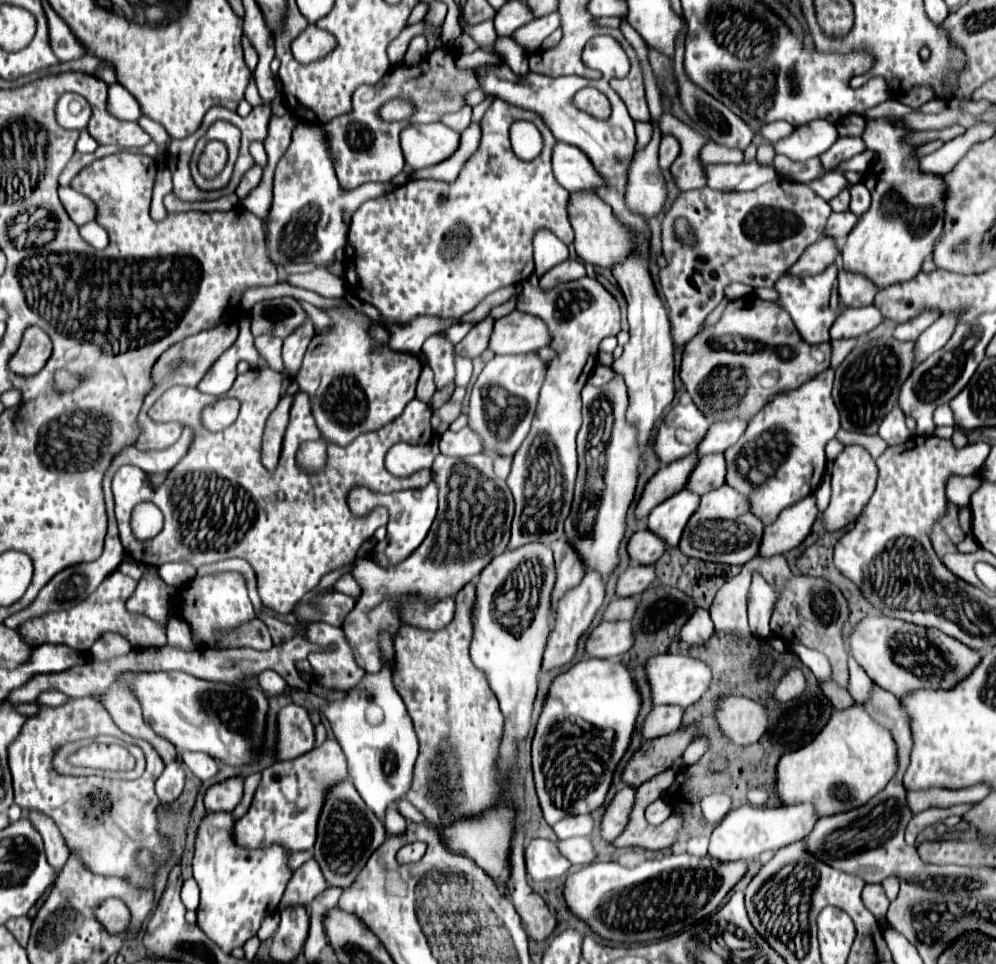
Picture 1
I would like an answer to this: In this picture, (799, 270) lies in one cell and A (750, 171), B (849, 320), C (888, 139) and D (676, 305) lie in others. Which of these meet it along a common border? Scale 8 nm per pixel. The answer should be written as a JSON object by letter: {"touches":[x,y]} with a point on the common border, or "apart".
{"A":"apart","B":"apart","C":{"touches":[840,253]},"D":{"touches":[801,253]}}

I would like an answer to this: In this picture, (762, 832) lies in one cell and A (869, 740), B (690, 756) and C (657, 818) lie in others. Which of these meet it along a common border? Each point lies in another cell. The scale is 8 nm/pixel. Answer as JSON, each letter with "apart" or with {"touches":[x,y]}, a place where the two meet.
{"A":{"touches":[802,803]},"B":"apart","C":"apart"}

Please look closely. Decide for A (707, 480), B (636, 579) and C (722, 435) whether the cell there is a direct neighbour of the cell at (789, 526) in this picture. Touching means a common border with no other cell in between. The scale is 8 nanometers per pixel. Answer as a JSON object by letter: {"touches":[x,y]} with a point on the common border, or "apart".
{"A":"apart","B":"apart","C":"apart"}

